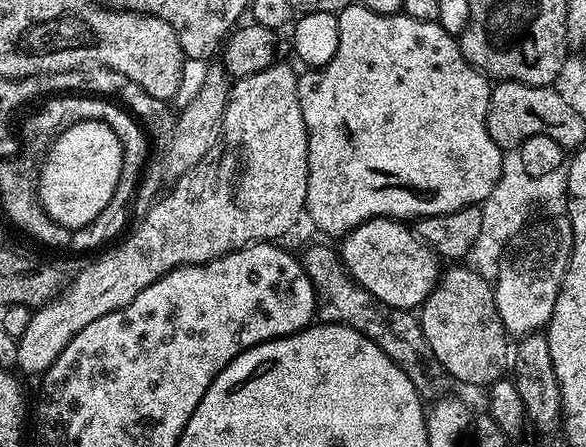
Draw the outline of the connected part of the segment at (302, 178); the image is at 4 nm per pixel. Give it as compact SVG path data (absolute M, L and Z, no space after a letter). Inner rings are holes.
M273 63L257 73L241 77L231 86L228 102L224 108L220 138L214 143L214 147L210 147L210 151L206 151L204 158L194 168L187 169L181 177L175 178L173 185L176 186L172 190L169 188L150 207L152 215L144 222L143 229L140 229L136 236L128 233L123 238L124 242L117 249L110 250L101 261L90 262L73 281L71 278L51 301L47 301L46 304L39 306L33 312L30 324L26 327L26 331L22 331L22 335L18 339L16 369L19 372L34 373L34 375L45 373L54 363L54 359L58 359L58 355L62 355L62 351L68 346L70 339L74 339L74 335L78 335L78 331L82 331L82 327L90 327L90 323L94 323L94 319L102 319L102 315L106 315L110 311L118 311L118 307L126 307L130 303L130 299L134 299L134 295L138 295L138 291L146 291L146 287L150 287L150 283L162 279L162 275L166 275L172 269L177 269L180 265L201 265L206 261L214 260L215 257L221 257L224 253L231 253L232 250L241 249L247 245L275 242L280 239L276 237L290 232L295 227L296 220L299 219L300 213L302 217L308 204L306 199L306 191L308 190L308 132L306 131L306 123L302 119L302 107L298 99L297 70L294 71L290 66L280 64Z

